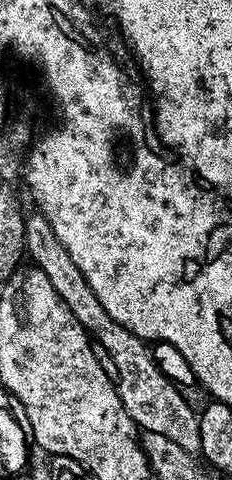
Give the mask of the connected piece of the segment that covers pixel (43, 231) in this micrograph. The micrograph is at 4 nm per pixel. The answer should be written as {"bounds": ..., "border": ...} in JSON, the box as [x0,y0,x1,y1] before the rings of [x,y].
{"bounds":[25,211,201,454],"border":[[[35,211],[32,214],[27,217],[25,223],[26,256],[30,260],[31,257],[35,260],[32,261],[34,268],[45,271],[45,275],[49,275],[49,283],[53,283],[53,291],[57,291],[57,295],[69,307],[72,315],[81,322],[83,328],[97,344],[105,347],[105,351],[109,351],[113,357],[120,380],[117,384],[119,398],[125,411],[129,411],[129,415],[142,432],[157,432],[165,435],[166,439],[175,440],[185,451],[198,454],[201,443],[199,413],[191,409],[189,403],[185,403],[185,399],[181,399],[174,381],[159,369],[149,352],[148,342],[133,335],[133,331],[121,327],[121,323],[117,323],[107,314],[105,307],[101,307],[85,275],[81,275],[77,263],[69,259],[69,251],[61,247],[61,239],[53,235],[53,227],[43,218],[42,213]]]}

